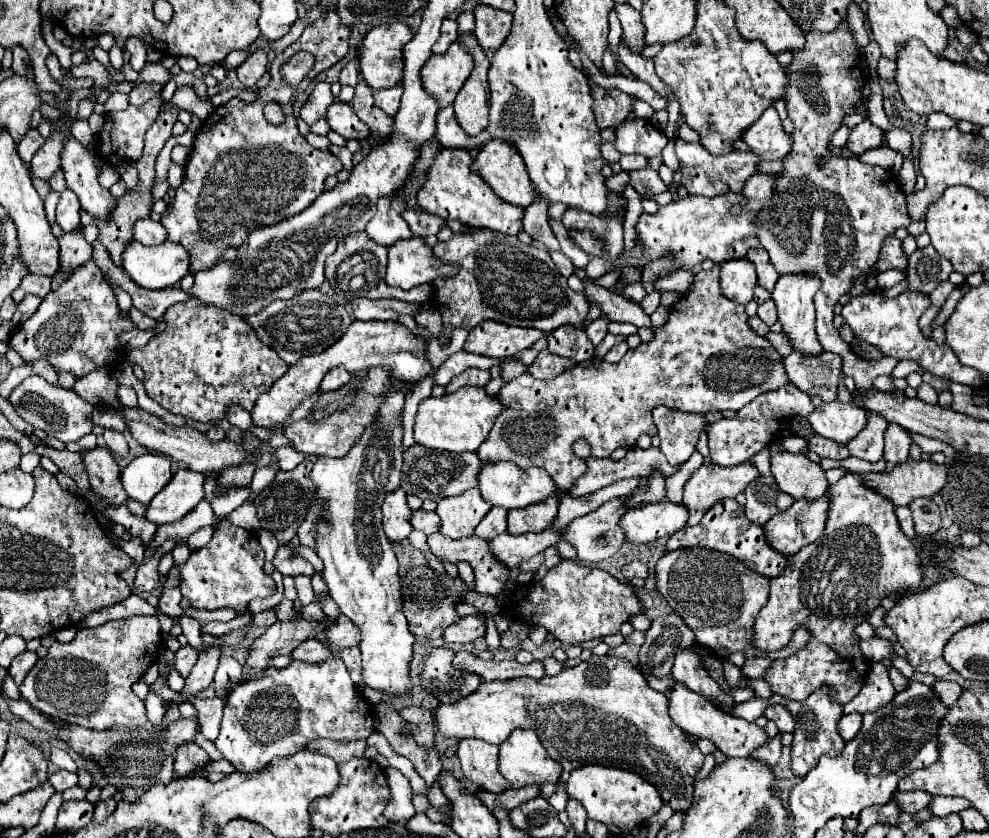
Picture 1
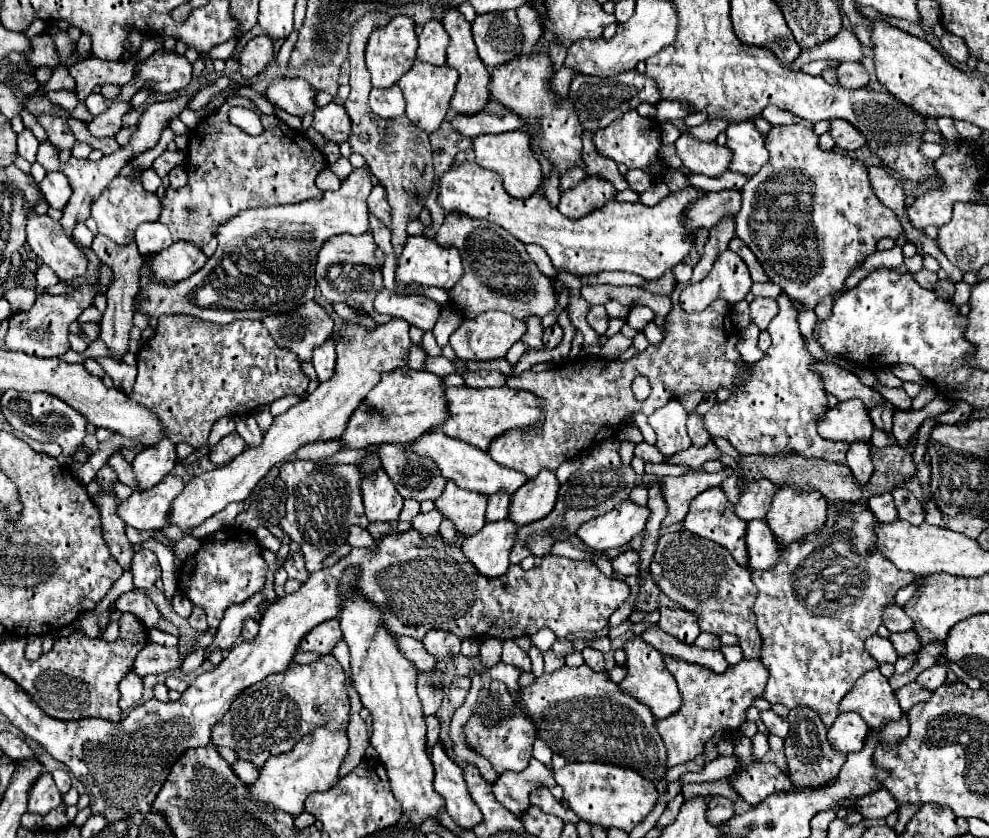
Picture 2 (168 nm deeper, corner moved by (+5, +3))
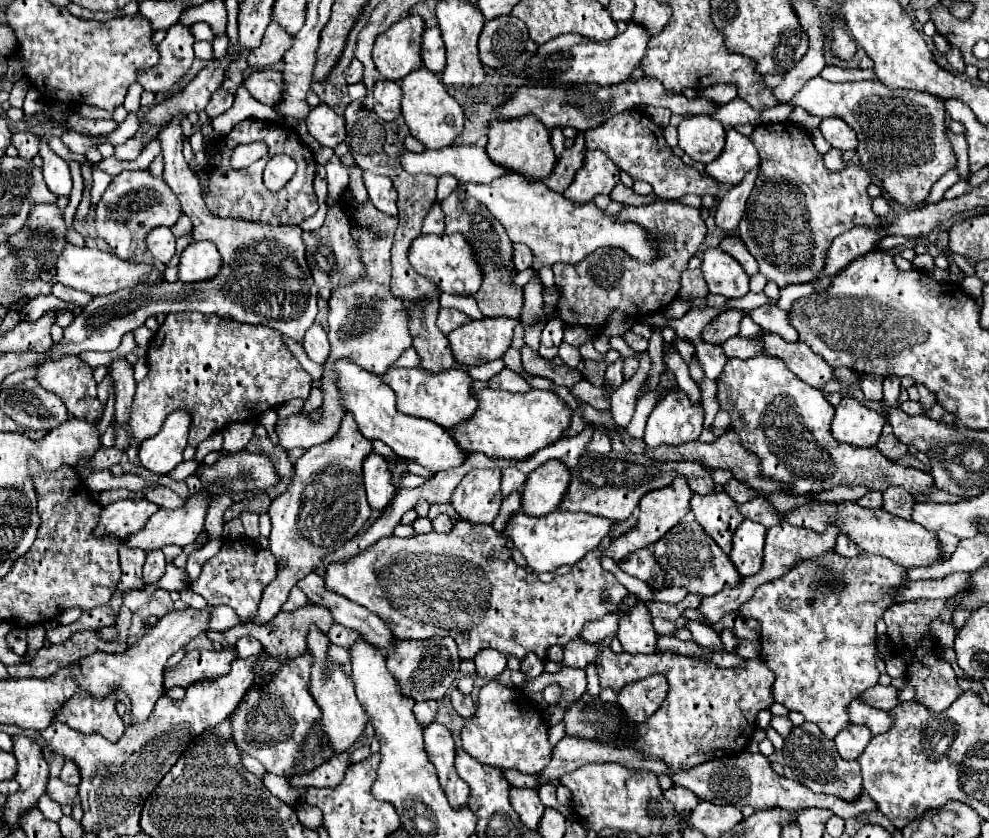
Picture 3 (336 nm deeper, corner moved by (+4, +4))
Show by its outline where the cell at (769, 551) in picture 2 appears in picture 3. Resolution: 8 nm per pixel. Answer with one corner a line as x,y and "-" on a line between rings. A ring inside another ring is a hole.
744,520
742,526
738,526
734,532
734,548
730,552
730,560
734,560
734,566
742,576
752,576
762,568
764,536
766,528
750,520

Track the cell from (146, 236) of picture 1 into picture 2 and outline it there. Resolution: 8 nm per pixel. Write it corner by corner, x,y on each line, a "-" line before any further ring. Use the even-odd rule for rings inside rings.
157,221
157,223
141,223
141,227
137,227
135,231
135,243
139,253
143,257
149,257
171,247
173,239
169,229

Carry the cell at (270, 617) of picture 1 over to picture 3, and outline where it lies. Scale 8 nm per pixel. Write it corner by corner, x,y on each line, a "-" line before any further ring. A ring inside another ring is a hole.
244,636
236,642
236,654
238,656
254,656
262,650
262,644
254,636

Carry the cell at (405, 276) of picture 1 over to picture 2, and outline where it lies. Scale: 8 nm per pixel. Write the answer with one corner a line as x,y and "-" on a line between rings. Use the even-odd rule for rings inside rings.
409,237
403,253
399,257
399,267
395,279
401,283
419,283
419,285
433,285
449,291
463,275
463,265
459,251
455,247
439,247
435,239
429,237

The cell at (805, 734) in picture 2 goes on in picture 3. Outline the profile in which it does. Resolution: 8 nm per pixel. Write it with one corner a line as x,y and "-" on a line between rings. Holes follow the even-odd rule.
804,722
802,726
792,726
790,734
784,738
784,762
792,768
798,782
808,786
812,792
832,794
844,800
854,800
862,792
862,778
860,778
860,766
856,760
844,760
834,740
828,740
822,730
818,730
816,724

